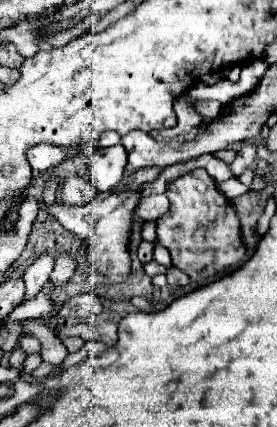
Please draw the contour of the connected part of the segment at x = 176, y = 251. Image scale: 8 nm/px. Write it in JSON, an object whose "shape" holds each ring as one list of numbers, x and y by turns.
{"shape":[[196,169,170,183,166,197,170,199,170,211,158,219,158,243,170,251,174,267,184,271,192,281,202,281,242,261,246,247,240,237,238,215,204,169]]}

